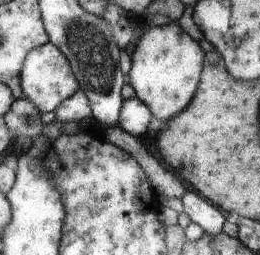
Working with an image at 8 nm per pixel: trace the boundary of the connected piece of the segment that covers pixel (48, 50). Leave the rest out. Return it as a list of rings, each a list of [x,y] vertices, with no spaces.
[[[52,42],[30,51],[24,60],[24,67],[20,71],[21,86],[26,98],[32,100],[43,112],[56,111],[62,102],[73,97],[80,87],[78,78],[74,75],[67,57]]]

